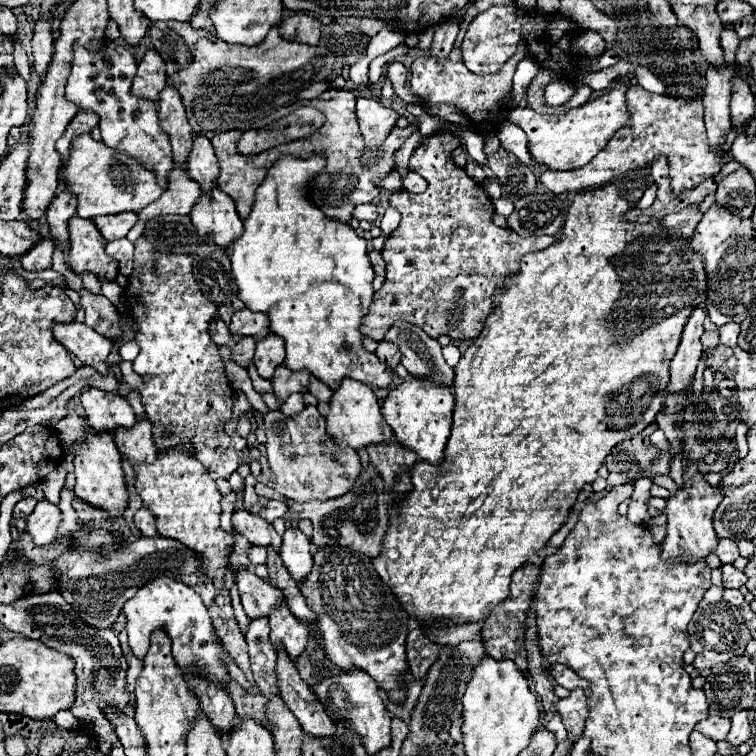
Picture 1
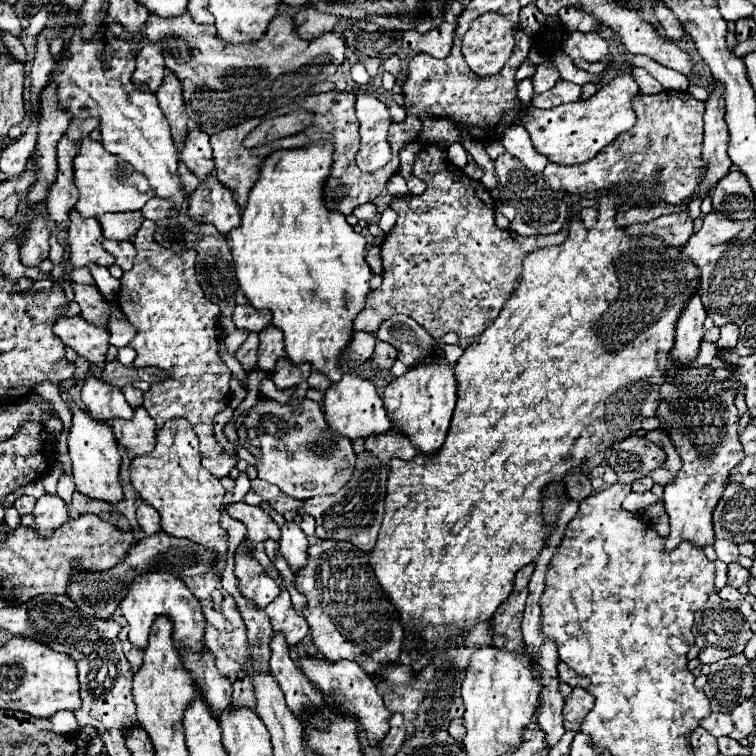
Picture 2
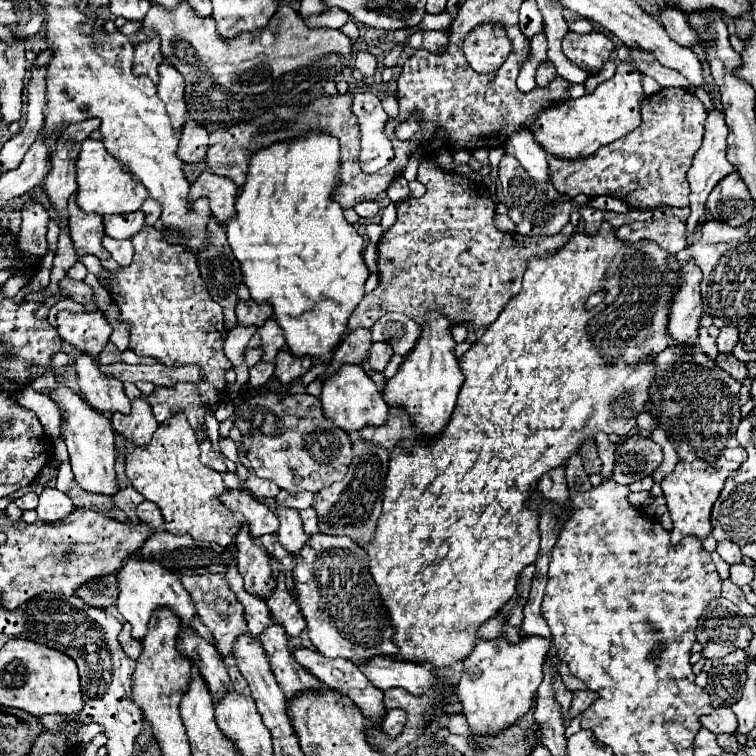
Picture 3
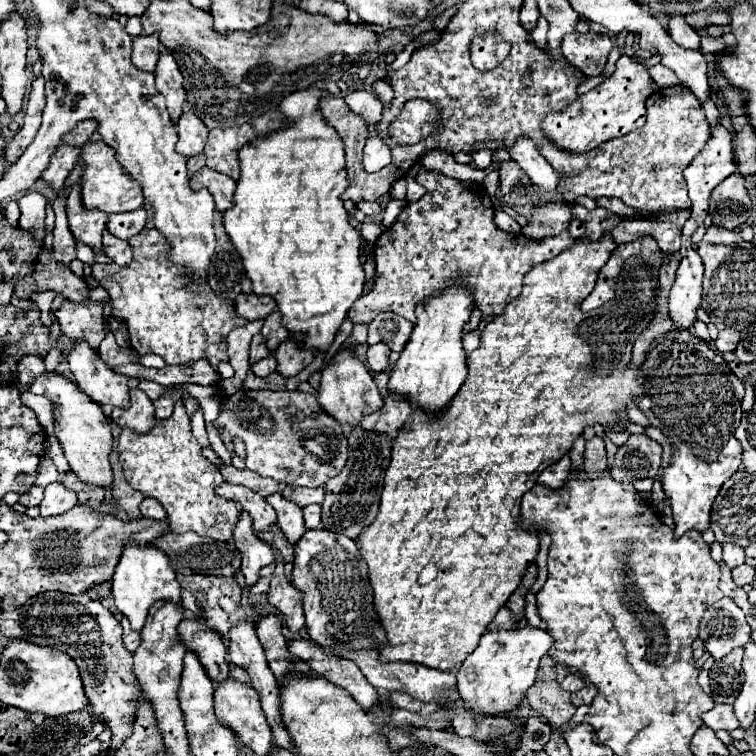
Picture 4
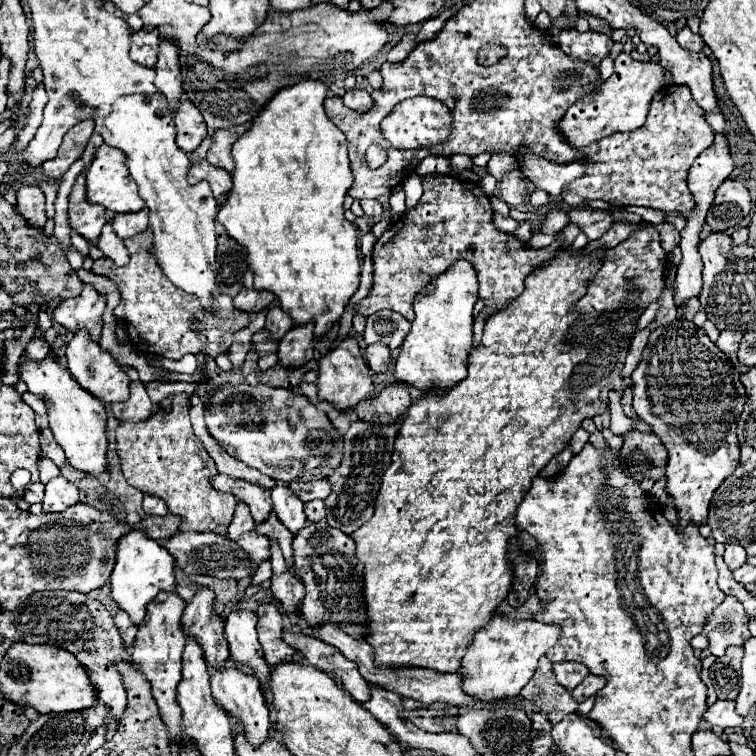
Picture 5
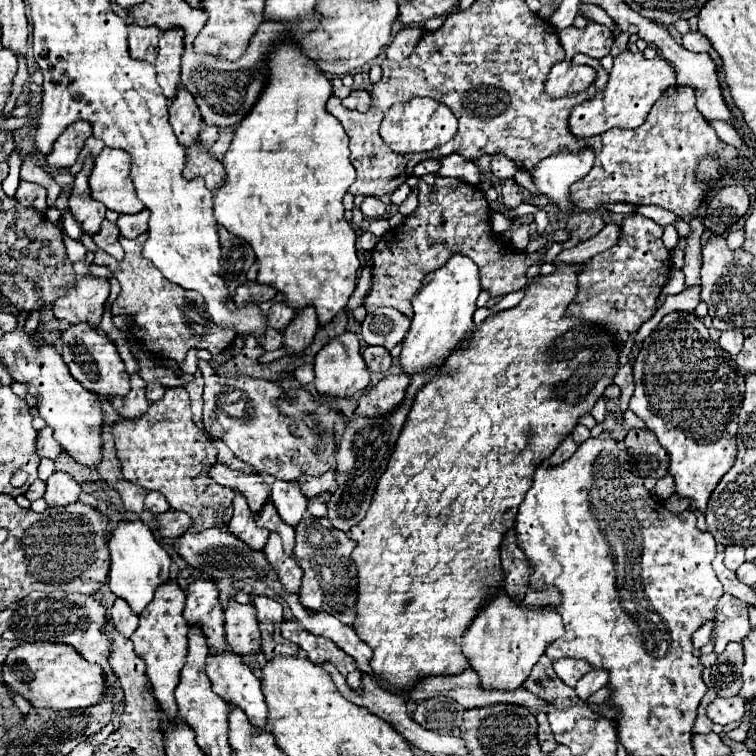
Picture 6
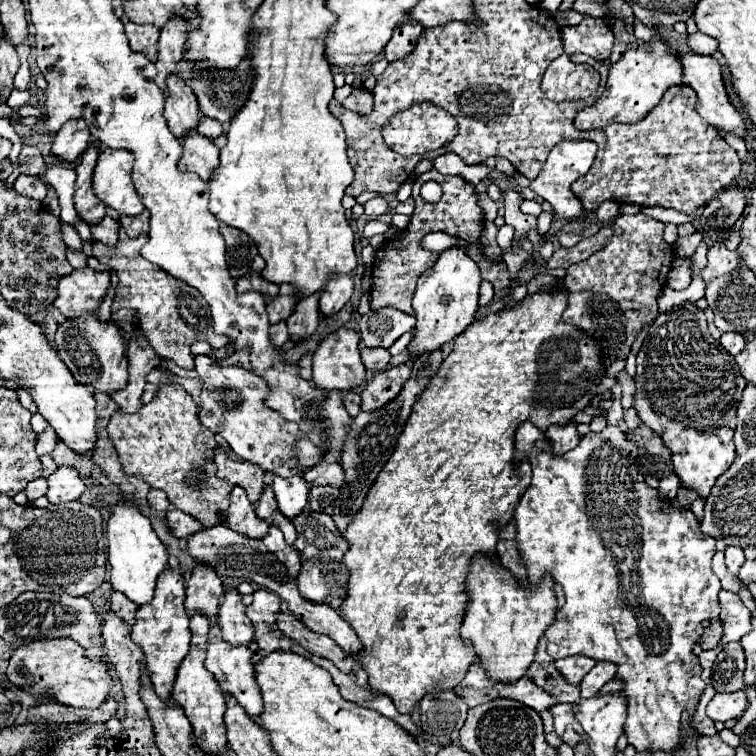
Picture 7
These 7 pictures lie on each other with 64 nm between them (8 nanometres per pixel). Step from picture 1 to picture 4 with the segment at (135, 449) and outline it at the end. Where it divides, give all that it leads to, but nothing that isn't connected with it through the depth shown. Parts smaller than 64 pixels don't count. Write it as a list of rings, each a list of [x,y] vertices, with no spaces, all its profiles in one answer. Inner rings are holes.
[[[134,388],[130,390],[130,408],[114,408],[110,420],[120,428],[130,428],[138,434],[148,434],[156,424],[152,400],[142,390]]]

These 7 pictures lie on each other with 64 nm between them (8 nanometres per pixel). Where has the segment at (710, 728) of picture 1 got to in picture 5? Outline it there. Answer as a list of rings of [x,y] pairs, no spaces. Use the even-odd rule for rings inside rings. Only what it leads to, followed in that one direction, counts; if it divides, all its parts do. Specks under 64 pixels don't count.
[[[718,700],[716,704],[712,704],[704,712],[704,720],[710,726],[720,726],[720,728],[738,728],[744,722],[740,720],[740,716],[736,716],[734,702],[728,702],[728,700]]]

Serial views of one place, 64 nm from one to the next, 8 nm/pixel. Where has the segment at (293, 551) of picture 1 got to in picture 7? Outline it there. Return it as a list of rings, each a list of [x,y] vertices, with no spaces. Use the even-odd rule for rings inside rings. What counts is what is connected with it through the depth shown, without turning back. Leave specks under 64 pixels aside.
[[[302,474],[292,476],[292,478],[276,476],[272,490],[274,490],[276,502],[278,502],[278,510],[290,520],[294,516],[298,516],[308,504],[308,484],[304,484]]]

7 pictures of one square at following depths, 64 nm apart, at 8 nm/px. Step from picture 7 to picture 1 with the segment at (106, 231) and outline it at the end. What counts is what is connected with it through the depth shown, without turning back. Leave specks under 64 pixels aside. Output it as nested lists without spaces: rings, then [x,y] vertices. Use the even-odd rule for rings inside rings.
[[[126,238],[108,242],[108,244],[106,244],[106,252],[108,252],[114,260],[118,260],[118,264],[120,264],[120,274],[128,278],[128,276],[132,274],[132,270],[134,270],[134,264],[132,264],[132,260],[134,260],[134,246],[132,246],[132,242],[128,242]]]

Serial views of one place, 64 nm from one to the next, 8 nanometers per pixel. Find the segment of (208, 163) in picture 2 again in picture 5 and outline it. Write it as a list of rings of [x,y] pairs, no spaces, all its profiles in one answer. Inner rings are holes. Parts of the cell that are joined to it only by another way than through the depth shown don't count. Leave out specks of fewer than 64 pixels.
[[[182,100],[176,116],[174,116],[174,122],[176,122],[176,144],[180,150],[184,152],[194,152],[200,142],[208,136],[208,130],[206,130],[206,124],[198,112],[198,108],[188,102],[188,100]]]

